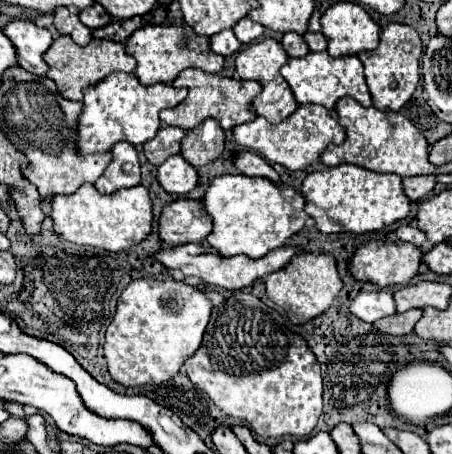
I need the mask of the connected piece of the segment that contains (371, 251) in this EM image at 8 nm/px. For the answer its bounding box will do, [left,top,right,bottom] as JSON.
[349,242,423,288]

